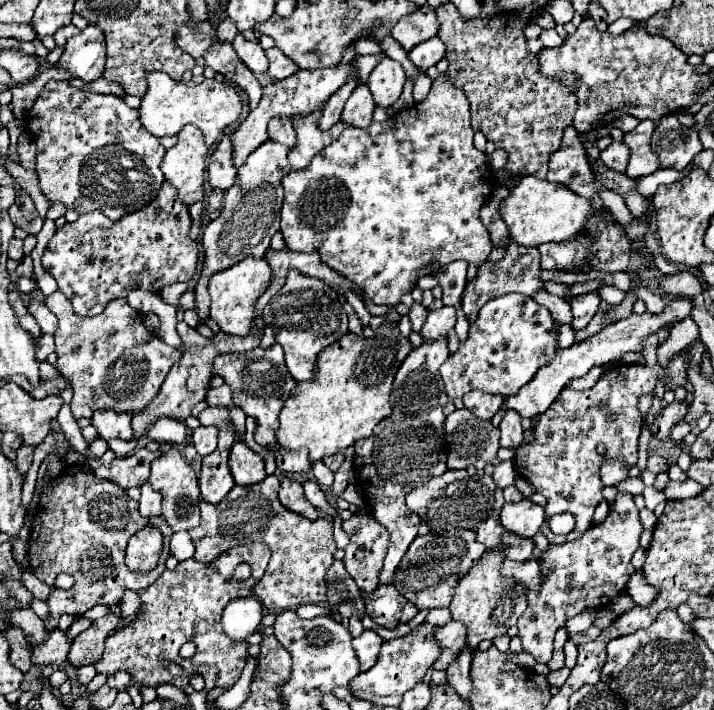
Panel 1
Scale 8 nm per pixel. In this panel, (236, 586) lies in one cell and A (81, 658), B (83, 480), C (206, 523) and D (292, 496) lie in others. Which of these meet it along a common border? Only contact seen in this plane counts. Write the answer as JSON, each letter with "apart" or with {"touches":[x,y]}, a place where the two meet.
{"A":{"touches":[104,647]},"B":{"touches":[154,581]},"C":{"touches":[237,546]},"D":"apart"}

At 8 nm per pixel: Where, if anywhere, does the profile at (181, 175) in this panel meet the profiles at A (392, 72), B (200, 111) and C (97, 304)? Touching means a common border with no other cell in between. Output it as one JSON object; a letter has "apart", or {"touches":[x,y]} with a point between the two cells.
{"A":"apart","B":{"touches":[199,129]},"C":{"touches":[177,192]}}

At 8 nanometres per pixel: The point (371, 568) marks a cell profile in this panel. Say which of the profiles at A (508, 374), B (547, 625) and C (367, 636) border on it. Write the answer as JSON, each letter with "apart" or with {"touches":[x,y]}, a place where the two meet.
{"A":"apart","B":"apart","C":"apart"}

